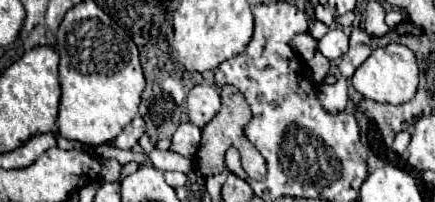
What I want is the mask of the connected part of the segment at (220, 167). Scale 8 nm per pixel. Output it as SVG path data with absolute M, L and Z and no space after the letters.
M223 86L221 88L221 110L219 114L203 128L203 138L201 138L201 146L195 154L195 168L201 176L213 176L213 174L221 174L225 170L225 150L229 146L237 146L243 158L243 168L247 174L255 174L255 180L263 180L267 174L267 168L263 166L265 160L261 156L261 152L245 138L245 126L251 122L251 110L249 104L245 100L245 96L235 88L235 86Z

